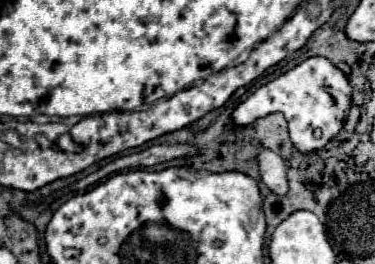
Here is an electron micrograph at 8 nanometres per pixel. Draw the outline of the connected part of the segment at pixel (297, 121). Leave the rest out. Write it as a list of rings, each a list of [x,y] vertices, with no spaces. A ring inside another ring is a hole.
[[[311,57],[272,82],[260,86],[248,100],[244,100],[232,114],[234,124],[246,126],[254,120],[282,112],[288,120],[290,140],[302,152],[316,152],[324,148],[344,126],[344,118],[352,108],[352,84],[343,72],[324,57]],[[314,128],[322,128],[322,138],[314,138]]]

